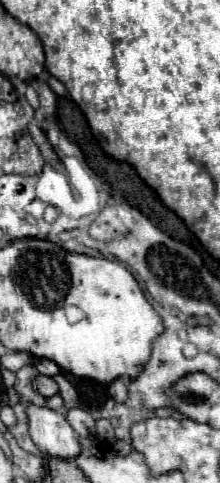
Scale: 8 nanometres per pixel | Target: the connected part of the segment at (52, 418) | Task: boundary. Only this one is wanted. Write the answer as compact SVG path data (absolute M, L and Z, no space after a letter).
M30 404L26 414L30 436L42 454L54 460L74 460L80 454L78 436L62 412Z

